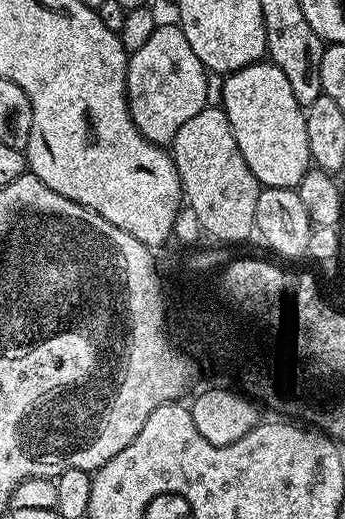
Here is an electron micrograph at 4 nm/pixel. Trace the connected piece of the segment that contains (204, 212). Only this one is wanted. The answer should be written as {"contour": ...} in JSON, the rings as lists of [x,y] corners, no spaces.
{"contour":[[[209,105],[194,113],[172,138],[170,154],[180,178],[183,202],[194,209],[200,227],[209,237],[229,245],[254,235],[254,209],[258,206],[262,184],[250,173],[250,165],[246,165],[246,157],[242,157],[242,149],[234,141],[234,129],[230,129],[230,117],[226,117],[223,106]]]}

